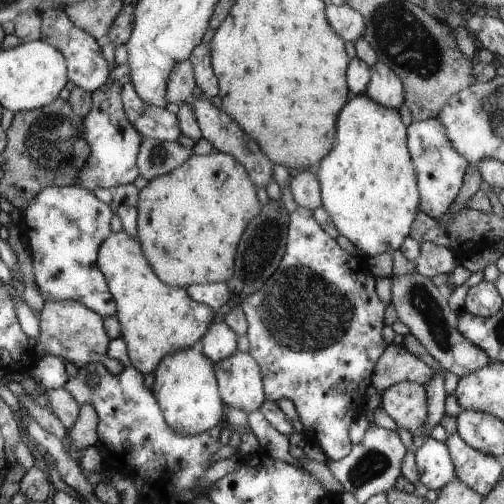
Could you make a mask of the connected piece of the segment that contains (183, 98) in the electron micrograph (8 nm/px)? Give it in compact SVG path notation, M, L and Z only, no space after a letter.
M189 59L177 62L171 70L167 84L167 104L186 103L196 86L194 67Z

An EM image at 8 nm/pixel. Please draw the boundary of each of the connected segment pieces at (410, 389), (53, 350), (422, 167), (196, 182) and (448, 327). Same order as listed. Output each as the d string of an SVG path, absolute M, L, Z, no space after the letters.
M402 381L390 386L381 394L381 407L394 422L397 428L411 432L414 447L420 446L428 437L427 389L410 381Z
M44 300L44 306L40 313L40 338L37 340L37 354L42 358L46 352L61 359L68 359L78 369L84 365L100 363L106 360L107 348L111 344L102 317L95 311L91 311L83 303L76 301L48 301Z
M438 118L411 123L408 126L407 142L418 174L420 213L428 218L439 219L461 191L464 175L470 166L468 159L452 146L447 128Z
M214 150L207 155L193 154L178 169L149 181L139 191L135 236L162 282L189 287L232 278L238 242L248 224L260 214L252 181L239 160Z
M416 270L401 276L391 276L391 304L396 309L398 320L406 324L420 344L438 361L444 371L460 377L470 374L492 362L491 358L457 329L458 315L448 307L447 297L429 278Z

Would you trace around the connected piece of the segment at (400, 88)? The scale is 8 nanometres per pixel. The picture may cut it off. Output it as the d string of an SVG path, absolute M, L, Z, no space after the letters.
M376 61L371 66L371 82L368 96L381 105L398 109L406 100L406 88L403 81L386 63Z

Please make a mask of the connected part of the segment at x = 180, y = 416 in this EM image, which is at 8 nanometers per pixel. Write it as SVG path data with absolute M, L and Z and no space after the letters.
M190 347L168 355L154 371L152 390L159 401L166 421L181 435L195 435L224 423L224 404L219 393L214 363L199 347Z

